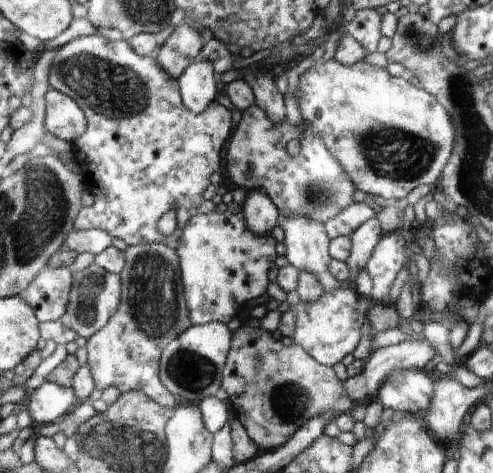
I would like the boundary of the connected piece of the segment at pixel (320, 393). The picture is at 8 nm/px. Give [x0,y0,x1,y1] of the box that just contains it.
[224,323,358,452]

